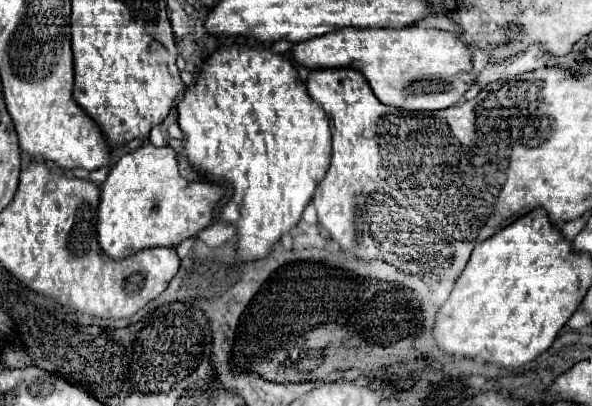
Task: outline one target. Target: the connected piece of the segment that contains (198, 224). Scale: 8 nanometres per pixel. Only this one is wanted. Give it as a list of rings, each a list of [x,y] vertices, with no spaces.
[[[152,143],[142,145],[134,153],[120,157],[112,167],[106,181],[100,185],[100,205],[98,205],[98,243],[100,249],[112,259],[124,259],[142,249],[150,247],[174,247],[180,241],[194,237],[200,229],[208,227],[212,221],[212,209],[222,197],[222,187],[208,181],[188,183],[178,175],[178,161],[172,147],[154,147]]]

